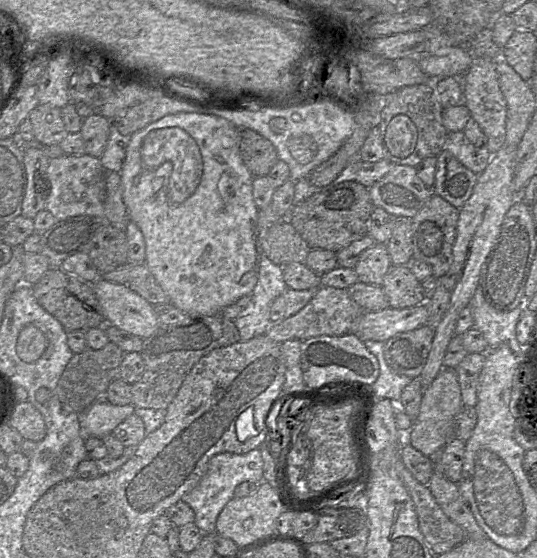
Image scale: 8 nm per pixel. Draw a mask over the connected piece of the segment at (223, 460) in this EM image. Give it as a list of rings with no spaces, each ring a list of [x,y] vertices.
[[[259,448],[246,454],[223,452],[214,455],[208,463],[208,469],[199,484],[182,498],[195,513],[195,525],[204,533],[216,533],[216,521],[225,505],[234,497],[236,487],[243,482],[263,481],[263,460]]]

